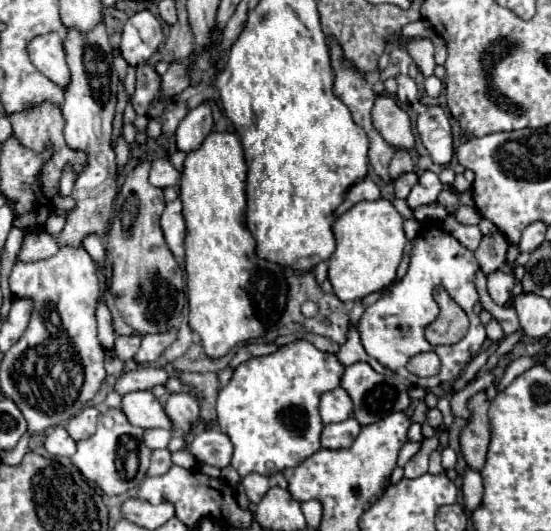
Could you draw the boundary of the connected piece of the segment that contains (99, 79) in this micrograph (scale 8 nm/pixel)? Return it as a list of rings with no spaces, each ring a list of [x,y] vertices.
[[[100,24],[92,34],[68,34],[64,38],[64,48],[68,56],[68,66],[72,72],[72,80],[64,92],[64,106],[62,114],[66,120],[64,138],[68,148],[80,150],[86,154],[86,166],[78,174],[78,180],[72,190],[72,198],[76,206],[68,212],[66,226],[58,236],[48,232],[32,232],[24,240],[24,246],[18,254],[20,260],[44,260],[56,254],[62,246],[82,246],[84,236],[96,234],[106,236],[110,218],[112,218],[112,204],[118,194],[118,166],[116,154],[112,144],[112,122],[116,116],[116,94],[118,94],[118,74],[114,70],[114,56],[112,46],[108,42],[108,34],[104,24]]]

